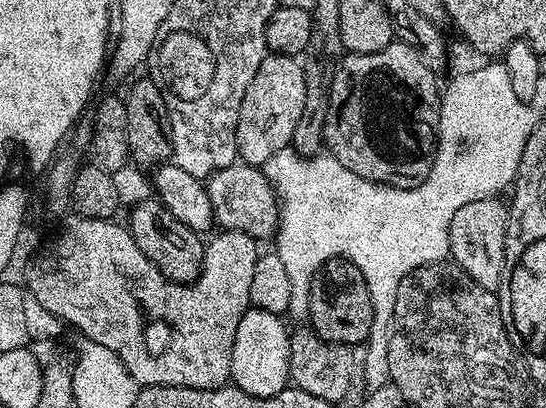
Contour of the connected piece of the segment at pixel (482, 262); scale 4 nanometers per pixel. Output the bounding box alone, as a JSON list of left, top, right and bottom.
[449,198,508,293]

